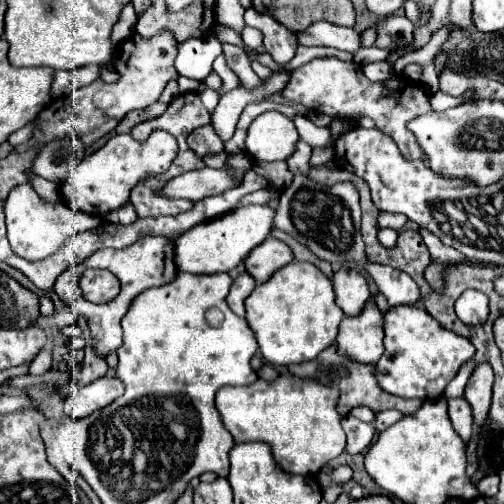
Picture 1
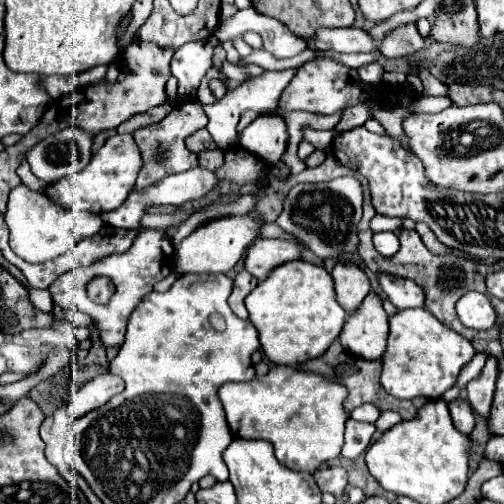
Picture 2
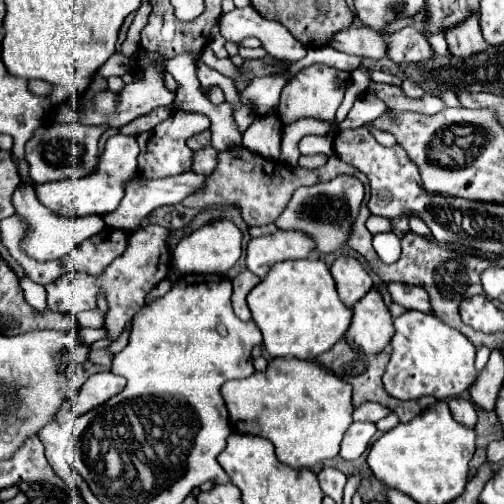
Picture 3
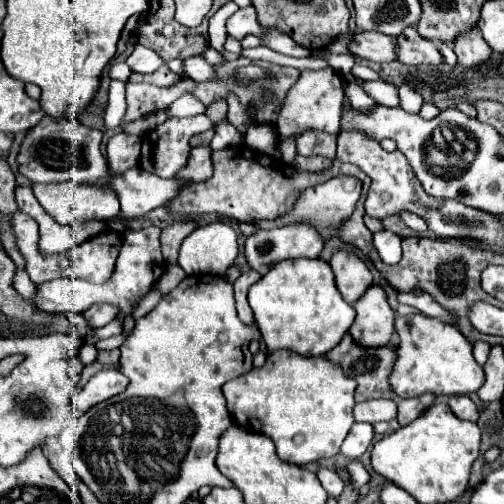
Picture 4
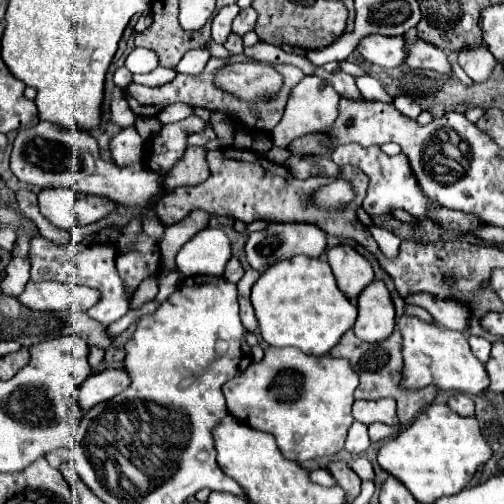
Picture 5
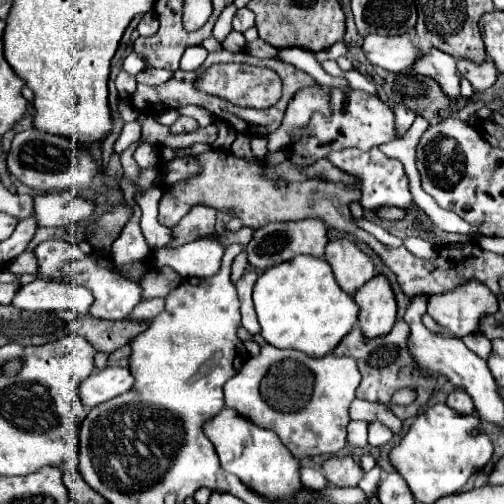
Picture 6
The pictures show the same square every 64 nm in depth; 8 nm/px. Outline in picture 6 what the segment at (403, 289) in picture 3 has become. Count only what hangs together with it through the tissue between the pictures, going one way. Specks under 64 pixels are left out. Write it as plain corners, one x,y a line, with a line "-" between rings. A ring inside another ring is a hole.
478,280
446,294
428,296
428,314
452,336
464,338
476,332
484,314
496,312
496,296

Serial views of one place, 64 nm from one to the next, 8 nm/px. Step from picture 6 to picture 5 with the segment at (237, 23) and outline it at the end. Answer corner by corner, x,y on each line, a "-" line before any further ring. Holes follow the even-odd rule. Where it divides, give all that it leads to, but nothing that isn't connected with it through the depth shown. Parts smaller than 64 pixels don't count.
246,8
246,10
240,10
240,14
234,18
234,22
232,22
232,32
236,34
236,36
244,36
246,32
250,32
250,30
254,30
254,26
256,26
256,12
254,12
254,8

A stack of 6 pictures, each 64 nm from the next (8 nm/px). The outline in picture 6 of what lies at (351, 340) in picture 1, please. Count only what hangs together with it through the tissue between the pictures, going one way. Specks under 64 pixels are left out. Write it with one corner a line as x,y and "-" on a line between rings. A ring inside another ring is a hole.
374,276
366,282
354,294
354,302
360,306
358,324
364,338
380,338
392,330
396,322
396,300
384,276

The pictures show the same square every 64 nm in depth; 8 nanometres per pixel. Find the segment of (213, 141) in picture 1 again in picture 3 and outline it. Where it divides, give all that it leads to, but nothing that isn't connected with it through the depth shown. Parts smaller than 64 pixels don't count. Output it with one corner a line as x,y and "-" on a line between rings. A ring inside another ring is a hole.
204,130
202,134
198,134
198,136
192,136
188,142
188,148
190,150
202,150
202,148
206,148
206,146
210,146
210,132
208,130

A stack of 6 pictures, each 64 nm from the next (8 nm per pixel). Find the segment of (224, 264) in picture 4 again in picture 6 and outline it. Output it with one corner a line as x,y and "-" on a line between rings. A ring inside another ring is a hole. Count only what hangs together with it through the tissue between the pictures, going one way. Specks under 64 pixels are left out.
198,238
178,248
160,248
154,252
154,266
170,266
182,278
208,278
220,272
224,246
212,238

